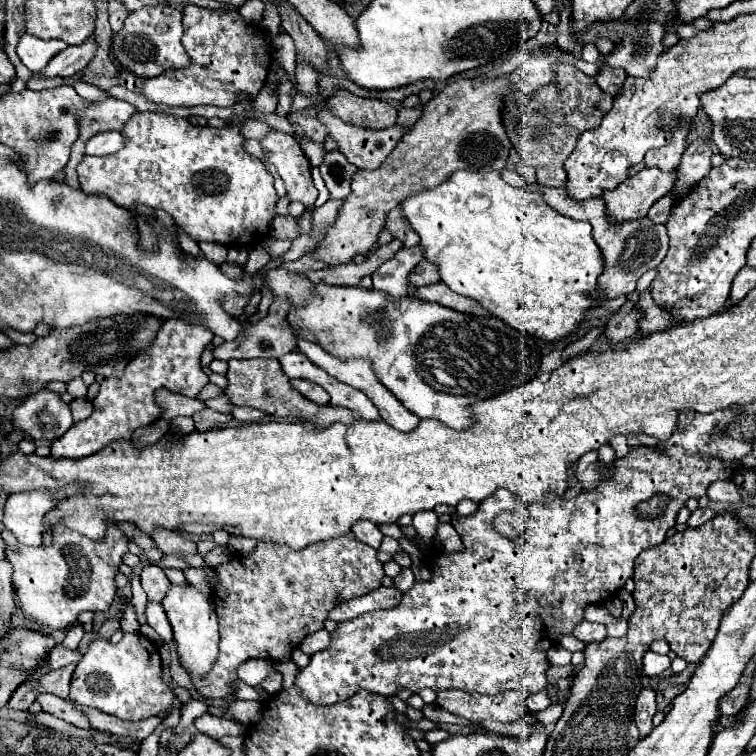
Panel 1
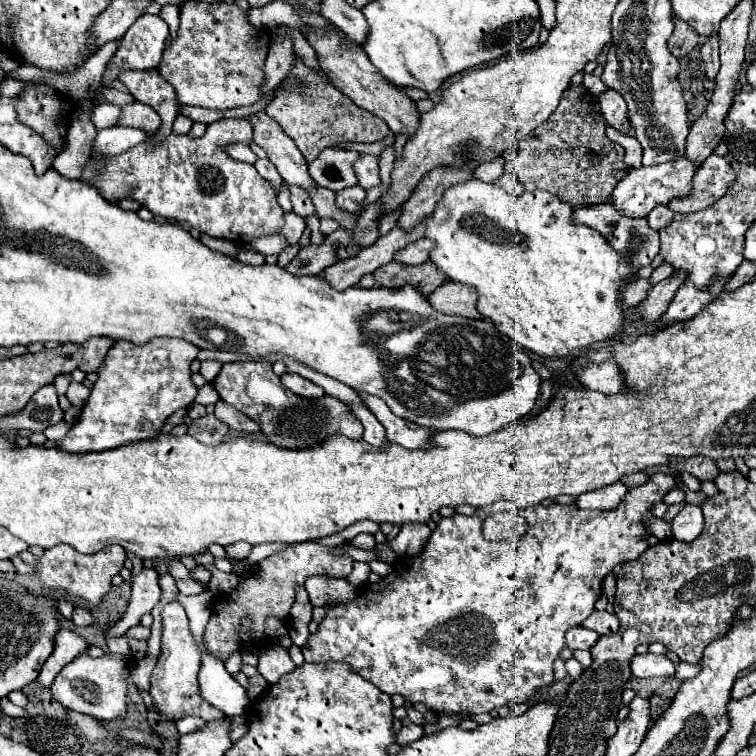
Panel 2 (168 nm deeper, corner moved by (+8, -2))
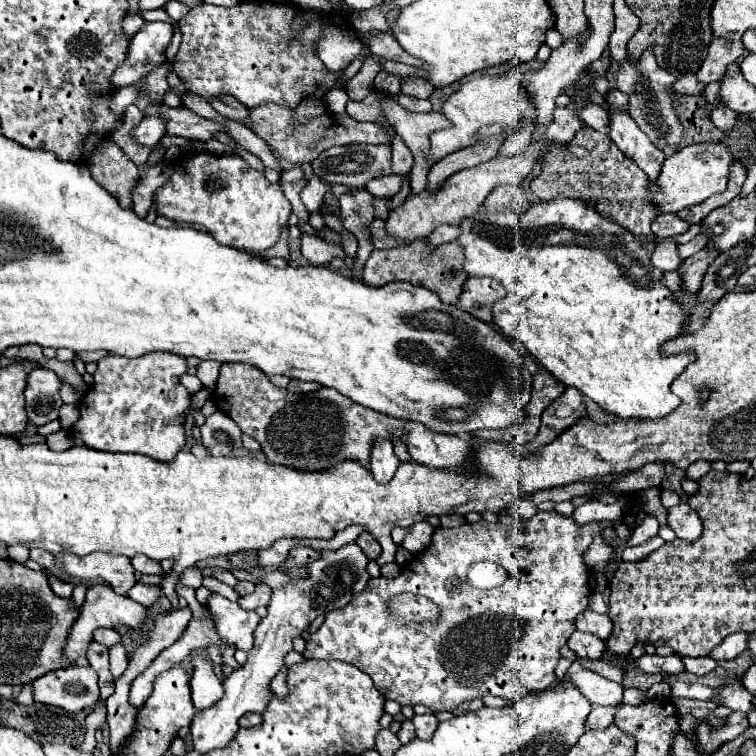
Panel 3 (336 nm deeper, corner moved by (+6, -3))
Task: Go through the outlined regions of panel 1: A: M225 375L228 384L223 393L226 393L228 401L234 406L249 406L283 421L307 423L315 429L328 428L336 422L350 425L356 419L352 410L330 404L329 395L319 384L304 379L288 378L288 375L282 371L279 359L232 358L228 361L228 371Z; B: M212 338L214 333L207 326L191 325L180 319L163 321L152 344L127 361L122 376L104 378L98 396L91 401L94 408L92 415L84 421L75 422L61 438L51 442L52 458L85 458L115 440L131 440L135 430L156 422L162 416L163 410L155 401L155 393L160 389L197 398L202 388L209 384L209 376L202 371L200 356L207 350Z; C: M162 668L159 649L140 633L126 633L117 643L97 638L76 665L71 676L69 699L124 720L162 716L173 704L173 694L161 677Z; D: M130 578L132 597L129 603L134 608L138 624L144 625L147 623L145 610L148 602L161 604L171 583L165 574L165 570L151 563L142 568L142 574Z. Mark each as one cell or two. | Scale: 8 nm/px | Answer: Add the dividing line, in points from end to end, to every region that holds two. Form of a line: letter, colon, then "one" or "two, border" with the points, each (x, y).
A: two, border (291, 379), (291, 384), (307, 399), (318, 404), (329, 403)
B: one
C: one
D: two, border (139, 576), (141, 588), (146, 595), (147, 602)

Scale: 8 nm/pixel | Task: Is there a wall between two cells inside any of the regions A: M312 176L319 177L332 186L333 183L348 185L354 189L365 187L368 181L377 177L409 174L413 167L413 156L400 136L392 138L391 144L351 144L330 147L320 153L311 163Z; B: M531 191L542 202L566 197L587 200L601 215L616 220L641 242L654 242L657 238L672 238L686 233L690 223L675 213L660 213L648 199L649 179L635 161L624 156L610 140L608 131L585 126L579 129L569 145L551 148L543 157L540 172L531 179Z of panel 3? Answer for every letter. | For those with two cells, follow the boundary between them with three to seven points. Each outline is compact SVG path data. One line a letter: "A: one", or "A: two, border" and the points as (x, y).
A: two, border (391, 144), (390, 156), (393, 174)
B: two, border (659, 212), (650, 225), (656, 238)

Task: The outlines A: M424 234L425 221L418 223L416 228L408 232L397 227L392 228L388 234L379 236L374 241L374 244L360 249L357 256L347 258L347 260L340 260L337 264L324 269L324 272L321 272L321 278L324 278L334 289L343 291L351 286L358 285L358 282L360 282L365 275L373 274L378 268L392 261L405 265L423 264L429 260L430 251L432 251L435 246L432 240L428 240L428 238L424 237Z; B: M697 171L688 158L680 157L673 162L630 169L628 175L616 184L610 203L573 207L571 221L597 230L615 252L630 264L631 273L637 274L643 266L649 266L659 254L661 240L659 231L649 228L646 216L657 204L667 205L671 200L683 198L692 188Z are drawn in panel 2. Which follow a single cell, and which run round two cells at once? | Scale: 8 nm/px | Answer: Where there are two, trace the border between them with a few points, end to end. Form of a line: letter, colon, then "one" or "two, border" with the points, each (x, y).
A: two, border (423, 237), (415, 239), (402, 247), (393, 256), (393, 260)
B: two, border (608, 203), (624, 215), (645, 218)

